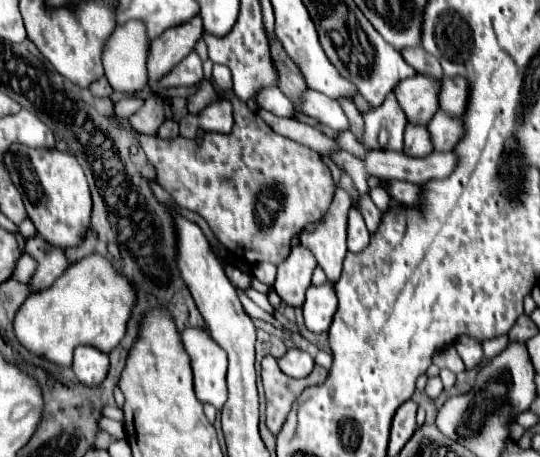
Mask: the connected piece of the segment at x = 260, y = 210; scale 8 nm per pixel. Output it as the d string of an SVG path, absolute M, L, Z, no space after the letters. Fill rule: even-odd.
M212 77L209 81L218 95L228 98L232 103L234 129L230 135L206 133L200 145L194 139L184 139L184 137L160 139L160 137L142 135L138 131L136 131L136 139L144 149L148 161L154 165L156 181L160 183L160 187L174 197L178 207L194 211L200 217L204 217L208 227L220 241L220 245L224 245L230 253L242 255L252 265L262 261L280 265L290 253L292 237L298 235L306 225L318 223L328 211L336 191L330 169L322 163L316 151L274 133L256 113L252 113L246 107L244 101L240 101L235 96L232 90L222 90Z

